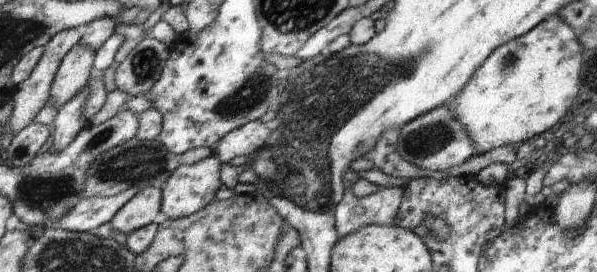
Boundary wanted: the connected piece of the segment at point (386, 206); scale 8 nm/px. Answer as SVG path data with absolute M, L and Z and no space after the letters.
M405 186L380 188L366 197L346 193L335 213L338 235L346 237L369 225L395 226L404 194Z

